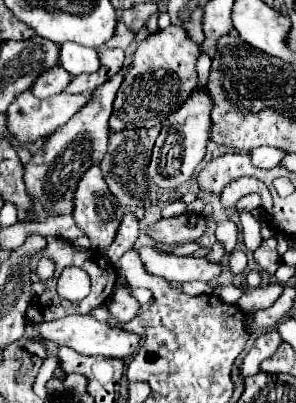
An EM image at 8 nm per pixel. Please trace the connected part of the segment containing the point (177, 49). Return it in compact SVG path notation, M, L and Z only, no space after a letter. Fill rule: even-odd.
M169 26L165 30L153 32L149 34L135 50L133 54L133 66L127 70L125 80L117 92L115 104L113 104L113 114L109 118L109 130L117 132L117 130L125 130L125 128L153 128L157 124L161 124L169 112L177 110L177 106L181 106L187 98L189 98L189 90L193 90L197 86L197 64L199 58L199 46L185 34L185 30L181 26Z

